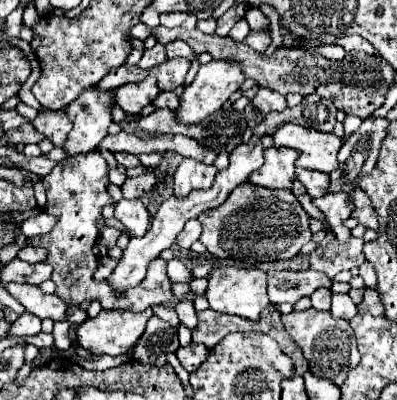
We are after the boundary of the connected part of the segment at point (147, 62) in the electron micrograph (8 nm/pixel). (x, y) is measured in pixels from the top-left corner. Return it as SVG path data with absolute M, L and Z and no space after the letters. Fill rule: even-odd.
M155 45L153 49L147 49L147 51L143 51L143 57L141 57L141 61L137 63L137 67L139 69L151 69L153 65L159 65L163 59L167 59L165 57L165 45Z

